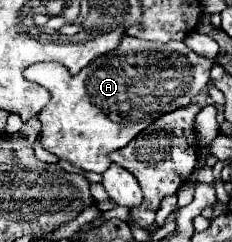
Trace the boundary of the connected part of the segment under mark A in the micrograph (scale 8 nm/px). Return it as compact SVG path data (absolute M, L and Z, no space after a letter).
M124 35L116 49L96 57L94 61L90 61L88 67L84 67L84 71L76 75L70 75L70 71L60 63L36 63L27 67L23 75L50 91L50 103L40 113L42 123L40 143L44 145L44 149L60 159L70 161L72 165L84 171L104 173L110 167L108 153L126 147L138 133L142 133L158 117L190 105L190 101L208 85L212 65L214 65L212 59L204 59L192 53L182 41L152 43L146 39Z

